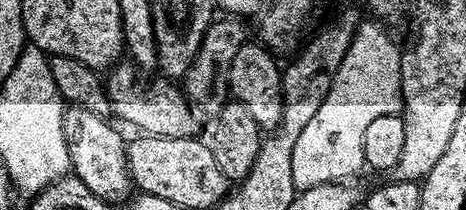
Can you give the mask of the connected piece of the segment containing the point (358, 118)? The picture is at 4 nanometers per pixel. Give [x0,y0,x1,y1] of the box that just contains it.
[292,22,401,189]

